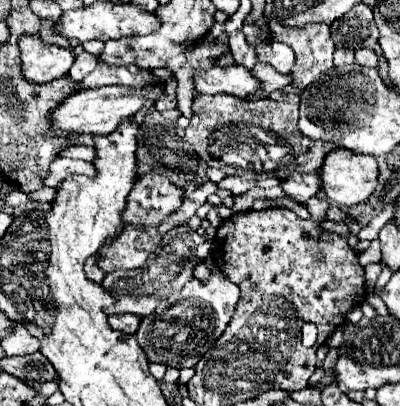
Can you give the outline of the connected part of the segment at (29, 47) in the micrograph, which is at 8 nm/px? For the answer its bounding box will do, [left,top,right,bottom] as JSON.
[18,34,74,84]

